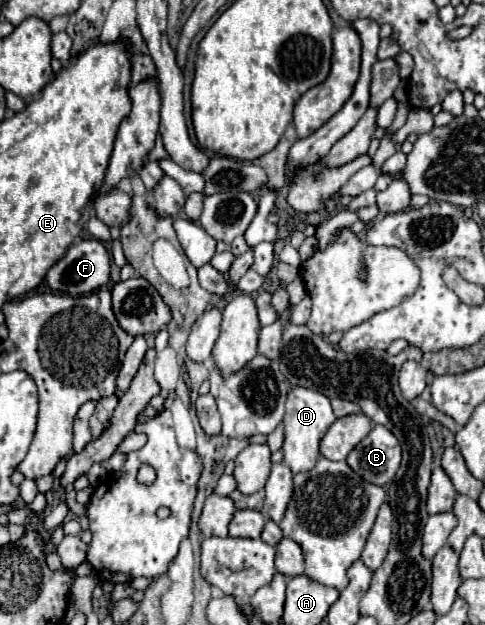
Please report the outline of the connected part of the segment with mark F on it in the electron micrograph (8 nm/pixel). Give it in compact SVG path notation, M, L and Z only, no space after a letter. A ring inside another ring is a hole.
M94 238L82 240L74 246L70 246L68 252L64 254L64 258L60 258L46 274L46 282L50 284L50 288L54 292L62 292L62 294L68 294L72 298L94 292L96 288L106 284L108 278L110 278L110 254L104 248L104 244L100 240L94 240Z

